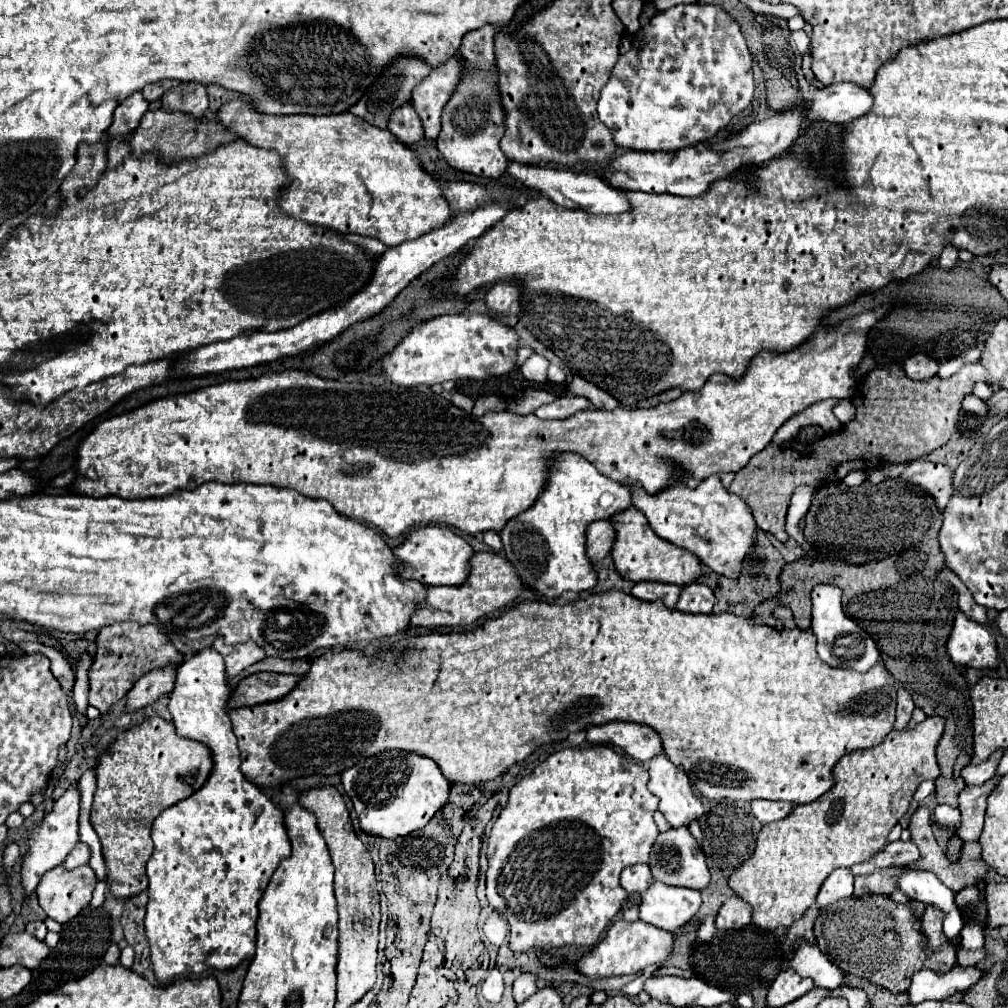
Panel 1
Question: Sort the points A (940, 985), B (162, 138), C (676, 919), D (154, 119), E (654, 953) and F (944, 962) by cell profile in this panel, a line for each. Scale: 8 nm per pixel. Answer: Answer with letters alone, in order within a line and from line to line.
A
B D
C
E
F

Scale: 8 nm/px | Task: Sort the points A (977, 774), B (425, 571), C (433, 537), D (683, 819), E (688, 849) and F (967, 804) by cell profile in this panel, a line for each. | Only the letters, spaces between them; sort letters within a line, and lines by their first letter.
A
B C
D
E
F

